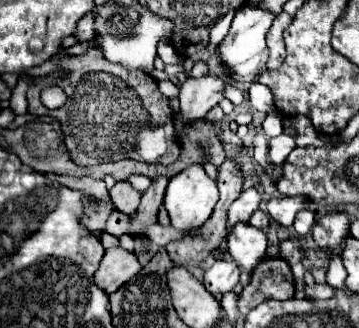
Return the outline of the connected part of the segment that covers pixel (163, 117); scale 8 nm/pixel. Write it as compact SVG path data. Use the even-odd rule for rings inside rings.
M90 47L82 55L64 59L60 67L68 67L68 77L62 79L60 71L56 71L38 79L38 83L34 79L28 87L28 113L48 115L62 125L64 145L76 165L100 165L128 157L138 143L136 137L140 137L140 161L162 165L176 161L180 149L174 145L174 125L170 121L172 109L150 75L128 71L122 65L106 61L98 47ZM50 85L62 87L68 97L56 111L48 111L40 103L40 91Z

